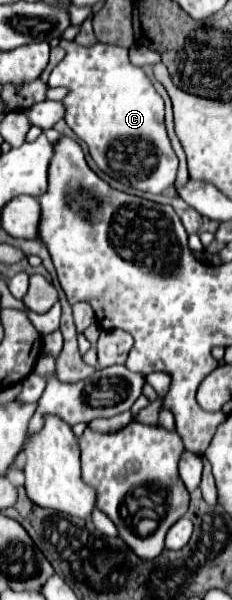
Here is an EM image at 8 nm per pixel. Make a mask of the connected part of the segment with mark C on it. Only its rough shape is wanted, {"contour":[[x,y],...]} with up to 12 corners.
{"contour":[[60,41],[48,85],[106,175],[162,193],[178,157],[128,51]]}

